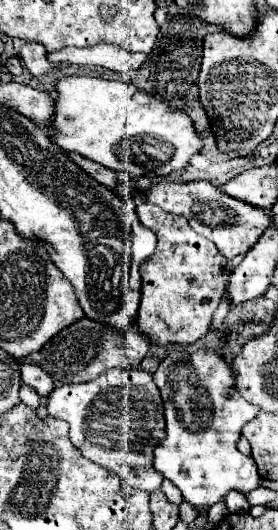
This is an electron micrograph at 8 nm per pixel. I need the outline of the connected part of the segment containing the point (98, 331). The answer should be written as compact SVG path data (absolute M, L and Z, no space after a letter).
M82 318L76 324L70 324L68 328L58 332L52 340L48 340L48 344L44 344L40 352L30 356L30 362L44 368L60 384L90 382L110 368L130 370L142 362L142 358L148 354L150 348L148 340L144 340L144 336L136 332L136 328L128 332L124 338L126 338L126 348L120 346L120 334L116 330L110 330L108 326L102 326L90 318Z

